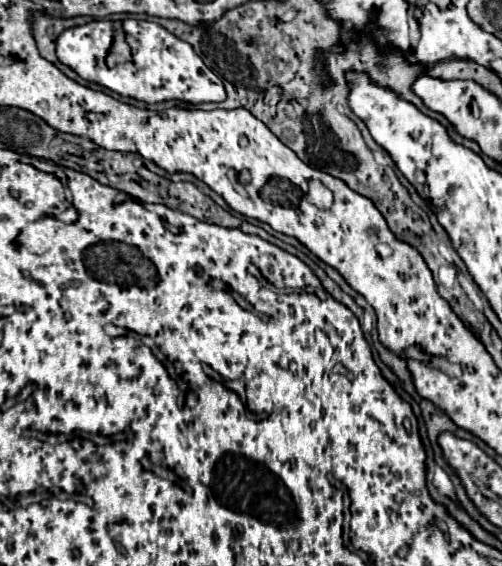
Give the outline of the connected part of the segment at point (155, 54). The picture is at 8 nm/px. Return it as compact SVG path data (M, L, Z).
M106 19L90 21L86 25L78 25L62 31L56 41L56 55L60 63L74 69L82 79L90 83L98 83L122 97L134 97L146 103L180 99L188 103L208 103L226 99L226 91L222 89L222 79L214 75L202 59L194 53L194 49L168 33L164 27L152 21L136 21L124 19L122 31L126 35L126 43L132 49L132 61L118 63L114 67L106 65L106 51L112 43L114 23Z

